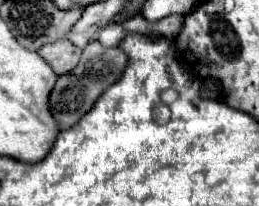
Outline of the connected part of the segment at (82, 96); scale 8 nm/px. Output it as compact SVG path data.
M92 40L84 48L82 60L76 66L76 70L72 70L70 74L58 76L56 86L54 86L52 94L50 94L50 106L52 106L52 112L54 112L56 120L60 122L60 128L62 130L72 128L86 114L86 110L96 104L96 98L100 98L100 94L112 82L116 82L116 78L120 78L120 74L124 72L124 66L128 66L128 56L124 54L124 50L120 50L120 48L104 48L98 40Z

